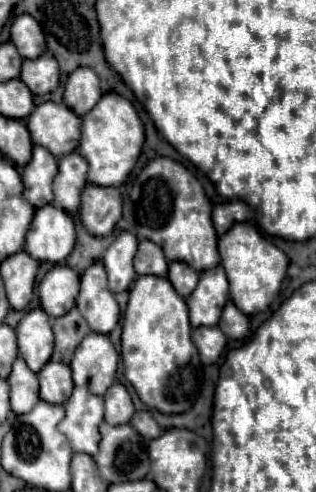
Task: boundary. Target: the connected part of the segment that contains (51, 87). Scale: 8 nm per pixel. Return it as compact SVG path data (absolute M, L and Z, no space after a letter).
M43 53L33 61L25 59L21 69L21 81L25 81L25 85L29 85L31 93L35 95L53 93L59 87L59 65L55 57Z

